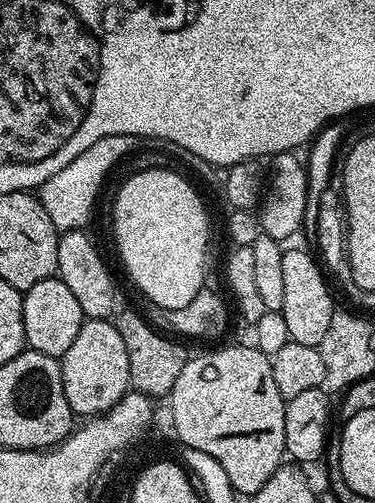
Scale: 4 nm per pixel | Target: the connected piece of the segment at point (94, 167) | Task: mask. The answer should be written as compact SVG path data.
M136 135L103 137L103 141L95 141L91 149L83 149L83 153L79 153L79 157L71 161L71 165L63 165L63 169L59 169L55 177L47 177L47 181L39 189L39 198L43 209L47 209L47 217L51 217L58 232L75 231L86 226L85 222L93 215L93 206L97 203L97 194L100 193L105 178L112 173L113 166L120 159L128 160L138 150L137 143L139 139Z

